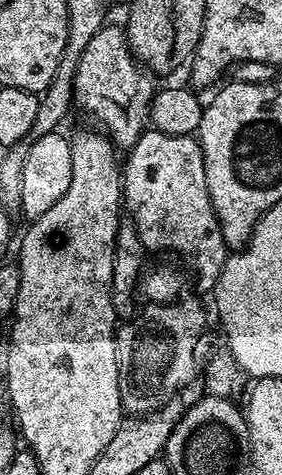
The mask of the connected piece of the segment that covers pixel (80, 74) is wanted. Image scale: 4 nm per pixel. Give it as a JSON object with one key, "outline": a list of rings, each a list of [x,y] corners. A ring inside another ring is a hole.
{"outline":[[[122,26],[102,27],[85,45],[85,53],[75,70],[75,102],[87,115],[95,115],[98,130],[119,149],[130,149],[148,130],[151,102],[157,92],[156,76],[136,59]]]}

